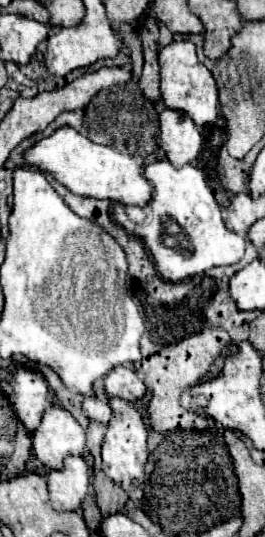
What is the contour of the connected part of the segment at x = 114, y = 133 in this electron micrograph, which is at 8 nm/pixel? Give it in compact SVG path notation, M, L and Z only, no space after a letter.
M131 26L121 28L121 38L123 44L129 48L131 54L131 64L133 64L133 80L121 86L111 86L107 90L101 90L87 106L87 130L89 138L97 144L111 146L123 154L139 154L147 156L155 148L155 138L159 134L159 116L155 106L141 94L139 90L139 78L143 70L143 48L139 34Z

